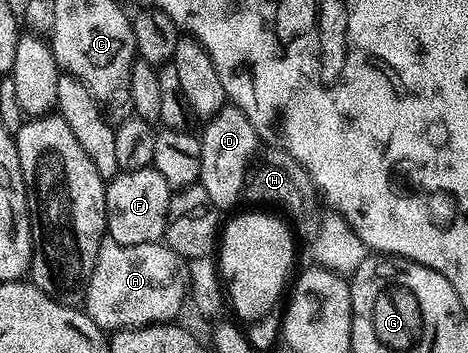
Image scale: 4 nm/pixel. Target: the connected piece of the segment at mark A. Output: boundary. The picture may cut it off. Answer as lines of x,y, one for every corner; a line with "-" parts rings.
105,236
82,305
99,329
141,329
143,325
175,322
180,308
186,305
187,293
188,262
171,247
160,241
123,245

